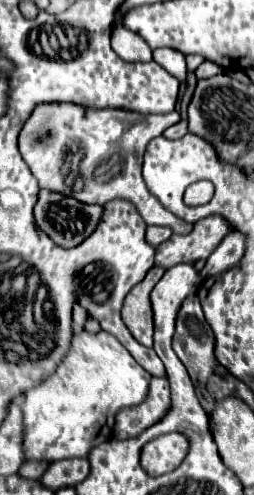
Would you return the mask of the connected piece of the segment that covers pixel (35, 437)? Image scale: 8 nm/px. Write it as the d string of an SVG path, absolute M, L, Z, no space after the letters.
M86 330L74 332L70 350L66 358L58 364L56 372L50 374L38 386L24 392L24 400L20 402L22 426L24 426L22 430L24 460L52 464L64 458L88 458L94 446L108 442L112 438L116 412L126 406L136 406L138 402L142 402L142 398L146 398L150 378L152 376L130 356L130 352L112 334L104 330L96 334L86 332Z

